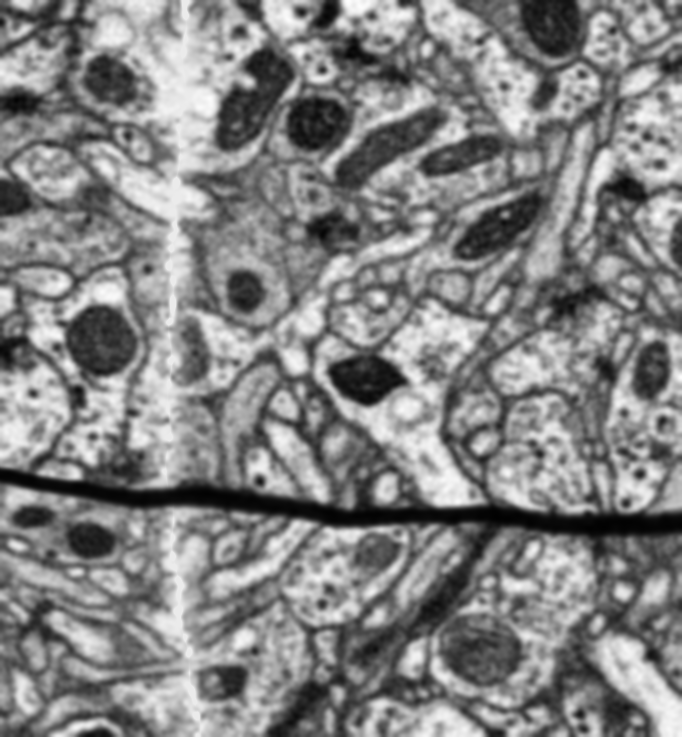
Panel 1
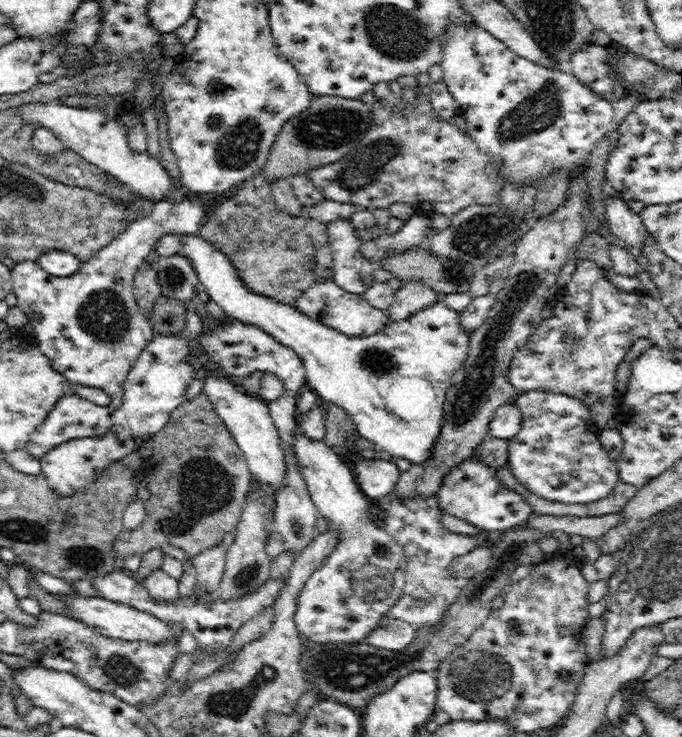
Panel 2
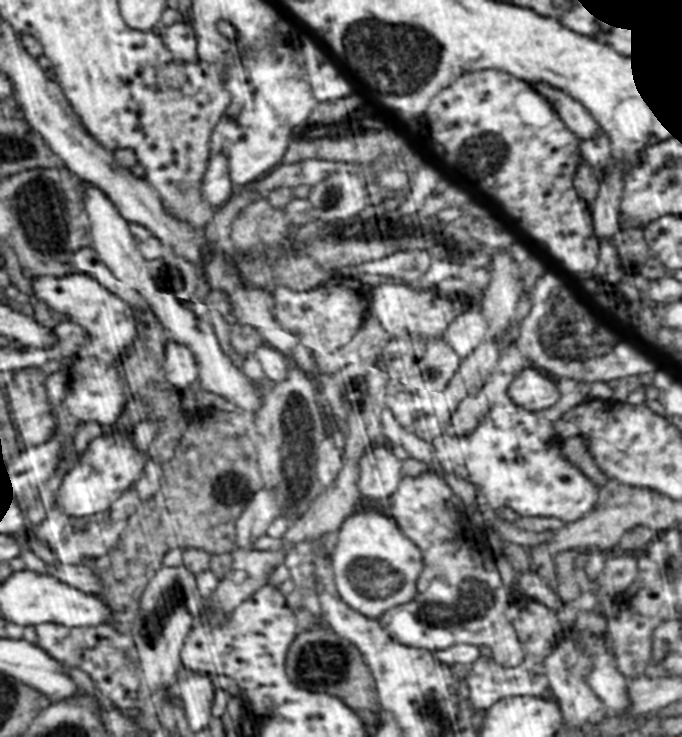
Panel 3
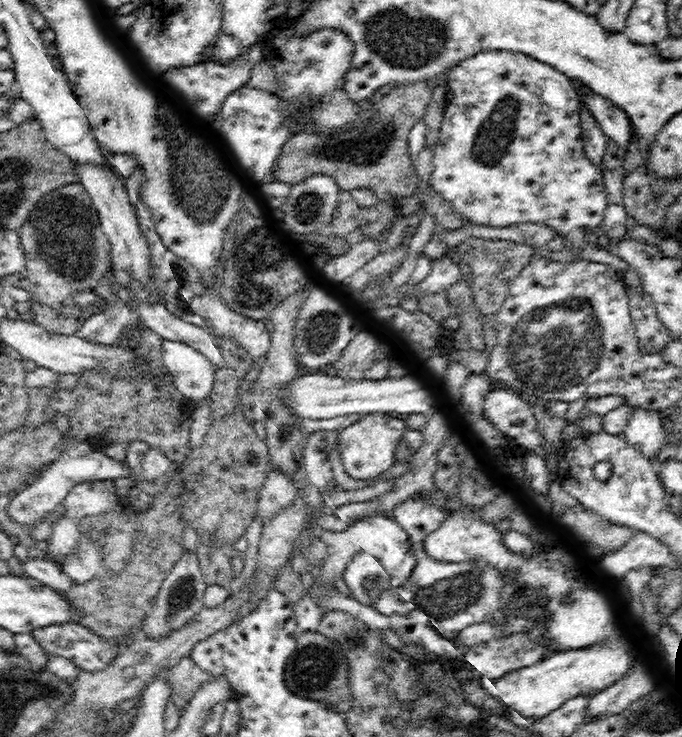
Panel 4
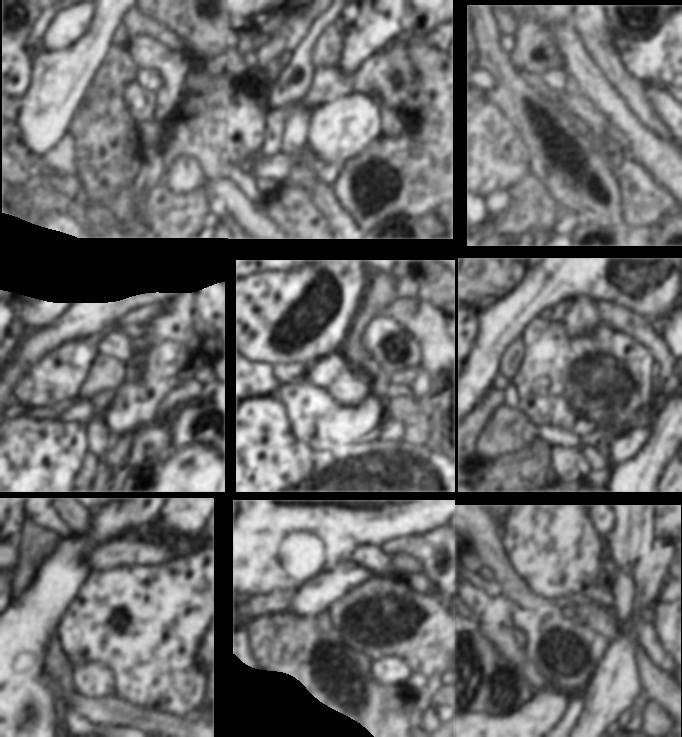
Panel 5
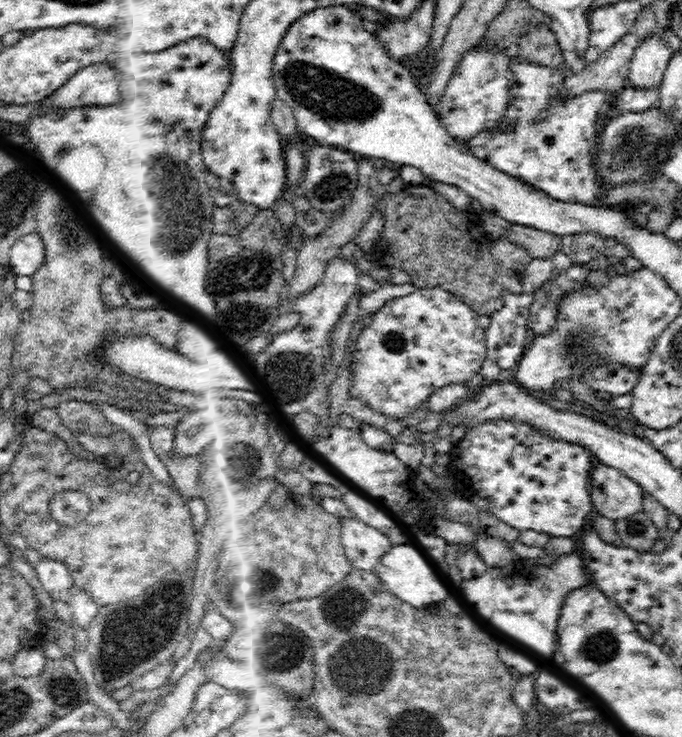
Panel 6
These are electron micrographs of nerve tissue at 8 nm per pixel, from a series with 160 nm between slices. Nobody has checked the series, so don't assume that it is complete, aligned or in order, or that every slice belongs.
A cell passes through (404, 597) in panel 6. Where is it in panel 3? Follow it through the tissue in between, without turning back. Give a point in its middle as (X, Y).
(376, 568)

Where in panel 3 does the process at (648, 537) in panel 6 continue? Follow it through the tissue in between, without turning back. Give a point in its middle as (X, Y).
(618, 509)

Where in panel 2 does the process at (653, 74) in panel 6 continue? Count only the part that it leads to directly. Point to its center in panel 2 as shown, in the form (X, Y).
(676, 0)

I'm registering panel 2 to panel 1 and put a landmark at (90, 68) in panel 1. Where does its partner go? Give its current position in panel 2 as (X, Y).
(90, 53)

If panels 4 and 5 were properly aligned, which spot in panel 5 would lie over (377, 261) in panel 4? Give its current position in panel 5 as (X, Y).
(463, 539)

